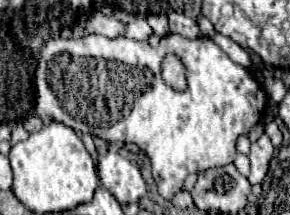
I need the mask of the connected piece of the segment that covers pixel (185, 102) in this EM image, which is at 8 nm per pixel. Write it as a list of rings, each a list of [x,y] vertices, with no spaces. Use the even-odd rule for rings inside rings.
[[[88,35],[84,39],[60,39],[60,37],[54,37],[50,39],[44,47],[42,47],[42,57],[38,61],[38,69],[36,69],[36,115],[48,125],[52,121],[60,121],[68,127],[72,127],[76,133],[90,133],[90,135],[96,135],[96,137],[102,137],[106,141],[122,141],[122,143],[136,143],[136,145],[142,145],[146,155],[150,157],[152,161],[152,177],[154,177],[154,183],[158,187],[158,193],[164,197],[164,199],[172,199],[178,191],[182,191],[184,187],[184,179],[190,175],[190,173],[198,173],[202,171],[204,167],[220,167],[220,165],[226,165],[226,163],[232,163],[234,157],[236,157],[236,139],[238,135],[244,135],[248,133],[262,117],[264,113],[264,105],[266,105],[266,93],[264,89],[252,79],[252,75],[248,73],[246,67],[234,63],[212,39],[208,37],[202,37],[202,39],[184,39],[180,35],[166,35],[160,39],[160,45],[158,47],[150,47],[148,41],[134,41],[134,39],[128,39],[128,37],[120,37],[120,39],[104,39],[102,35]],[[168,53],[176,53],[184,63],[186,63],[186,69],[188,69],[188,89],[186,91],[174,91],[170,89],[162,77],[160,77],[160,63],[162,59],[168,55]],[[94,73],[106,73],[106,91],[98,91],[98,83],[96,83],[96,75]]]

